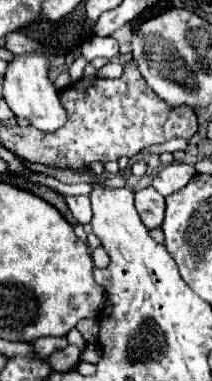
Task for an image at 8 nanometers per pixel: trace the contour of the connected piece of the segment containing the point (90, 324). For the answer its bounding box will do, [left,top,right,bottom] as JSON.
[76,319,98,343]

